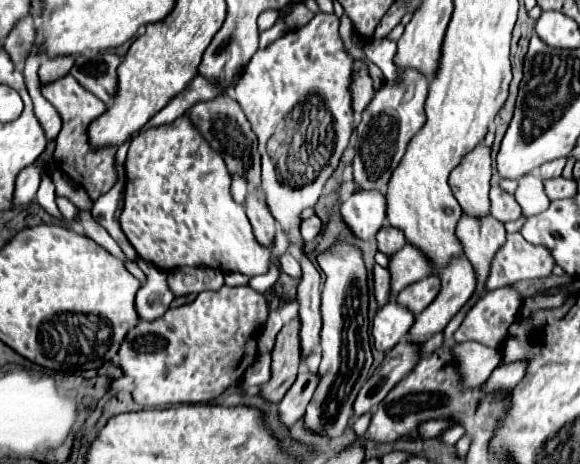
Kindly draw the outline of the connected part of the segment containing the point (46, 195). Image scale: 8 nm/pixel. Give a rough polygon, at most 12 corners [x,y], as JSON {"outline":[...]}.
{"outline":[[46,171],[36,193],[38,203],[54,217],[56,207],[54,183]]}

